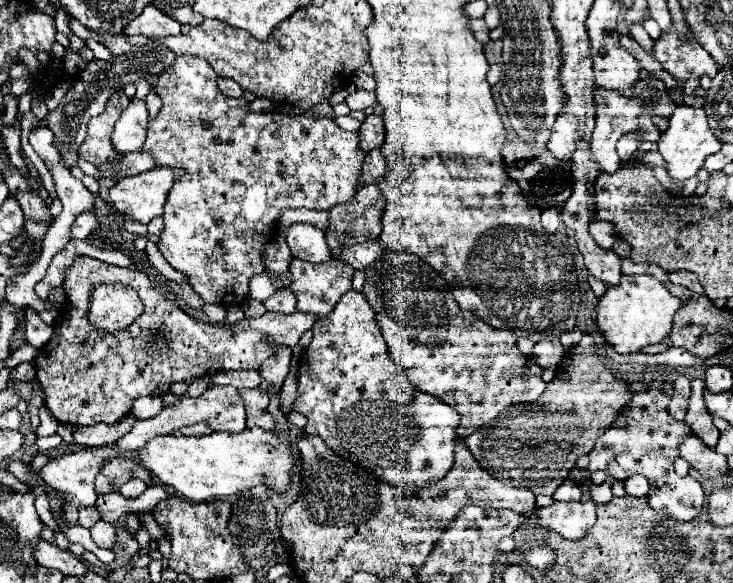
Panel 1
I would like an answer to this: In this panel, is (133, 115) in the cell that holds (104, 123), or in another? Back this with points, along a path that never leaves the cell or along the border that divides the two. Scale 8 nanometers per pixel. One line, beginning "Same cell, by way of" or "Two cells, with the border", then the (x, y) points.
Two cells, with the border (120, 156), (113, 149), (111, 135), (116, 122), (120, 119), (122, 112), (127, 108), (128, 102), (131, 100)

